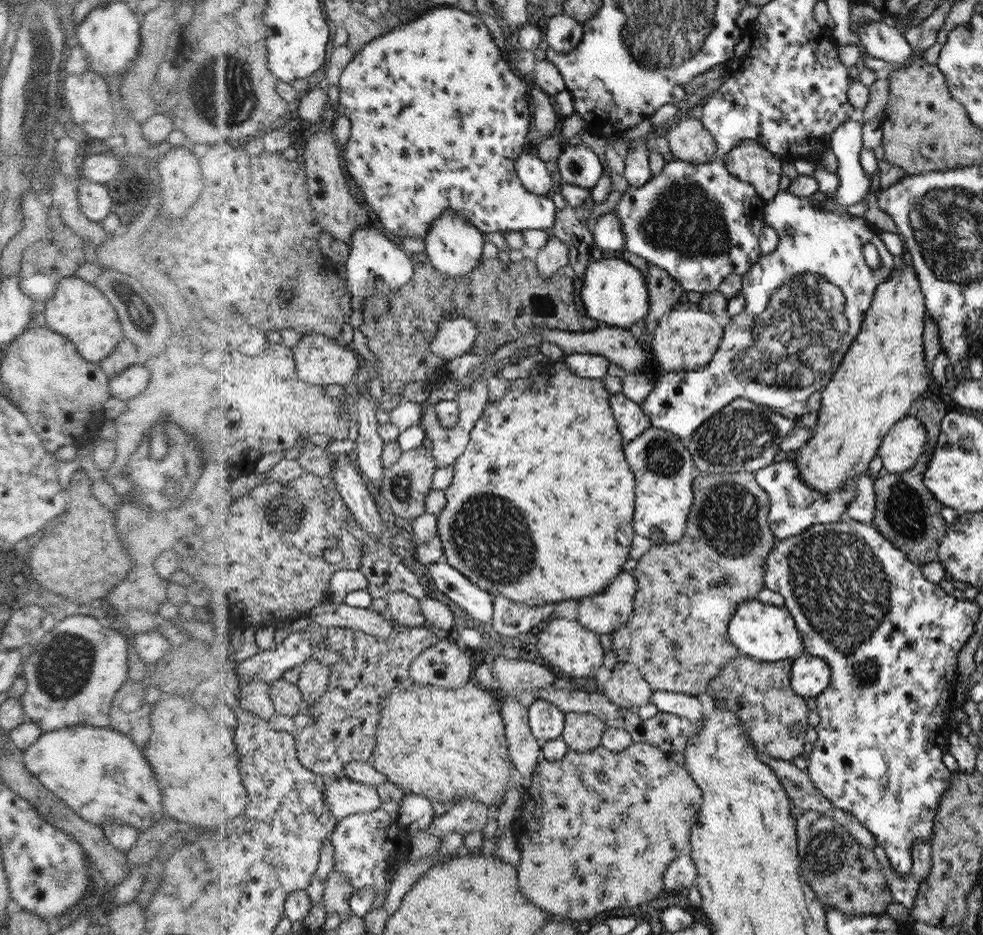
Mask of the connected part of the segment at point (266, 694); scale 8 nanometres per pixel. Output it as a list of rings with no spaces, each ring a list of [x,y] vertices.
[[[255,679],[254,682],[244,684],[242,692],[240,692],[240,701],[242,701],[242,707],[246,710],[260,715],[264,719],[270,720],[274,714],[278,713],[277,706],[272,698],[270,682]]]

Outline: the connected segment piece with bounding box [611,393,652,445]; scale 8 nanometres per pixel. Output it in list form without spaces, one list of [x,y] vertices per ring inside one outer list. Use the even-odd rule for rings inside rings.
[[[621,393],[612,396],[611,404],[616,425],[619,426],[620,433],[623,434],[624,445],[640,437],[640,434],[652,427],[651,419],[648,418],[643,408],[636,402],[625,398]]]

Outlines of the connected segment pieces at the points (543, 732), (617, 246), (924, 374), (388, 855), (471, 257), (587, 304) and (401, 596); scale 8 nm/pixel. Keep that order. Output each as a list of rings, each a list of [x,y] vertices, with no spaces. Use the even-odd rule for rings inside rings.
[[[536,699],[529,710],[531,734],[541,743],[556,739],[564,730],[564,712],[554,703]]]
[[[607,213],[598,219],[596,223],[590,226],[592,236],[594,236],[594,244],[604,250],[606,253],[614,253],[625,247],[626,238],[622,232],[622,224],[620,218],[616,218],[616,214]]]
[[[905,249],[901,258],[906,266],[904,266],[904,268],[897,267],[896,271],[893,271],[889,280],[880,285],[878,290],[876,290],[874,302],[872,302],[871,308],[867,311],[863,328],[855,338],[846,356],[843,357],[842,364],[836,369],[835,377],[832,378],[830,383],[828,383],[827,389],[821,392],[822,403],[819,408],[818,421],[816,421],[814,428],[811,428],[814,435],[810,437],[808,443],[797,450],[798,455],[796,455],[795,462],[796,466],[800,468],[800,478],[802,478],[808,486],[812,486],[814,490],[818,490],[818,492],[822,492],[822,494],[828,494],[828,492],[832,492],[832,490],[834,490],[834,492],[840,492],[840,490],[844,490],[844,486],[846,486],[848,480],[854,480],[856,482],[859,480],[860,476],[868,470],[868,466],[870,466],[870,462],[874,460],[874,456],[878,454],[878,446],[883,444],[884,437],[891,432],[892,425],[896,424],[896,421],[899,421],[902,417],[908,414],[908,410],[912,408],[914,400],[920,398],[922,392],[924,392],[924,390],[928,388],[928,384],[930,384],[930,378],[928,378],[927,358],[926,355],[924,355],[923,329],[928,314],[927,306],[924,306],[922,284],[919,283],[918,272],[916,272],[915,268],[911,266],[911,262]]]
[[[379,809],[373,814],[354,814],[342,819],[332,840],[335,845],[334,870],[345,875],[355,890],[372,888],[376,896],[380,896],[389,888],[386,870],[397,862],[407,861],[412,834],[400,824],[397,815]]]
[[[446,212],[438,218],[426,238],[426,252],[435,270],[454,279],[472,273],[480,264],[486,235],[456,212]]]
[[[608,258],[600,262],[592,262],[586,270],[580,297],[589,318],[599,321],[602,325],[629,329],[646,316],[647,283],[645,276],[640,274],[632,264],[624,259]]]
[[[408,592],[389,594],[388,613],[390,618],[402,626],[422,627],[426,624],[426,615],[421,606],[422,599]]]

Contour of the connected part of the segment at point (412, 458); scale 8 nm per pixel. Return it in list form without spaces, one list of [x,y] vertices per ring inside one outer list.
[[[420,447],[406,451],[392,468],[386,470],[381,494],[398,516],[412,521],[427,511],[427,498],[434,490],[434,476],[437,470],[438,460],[432,456],[432,450]]]

